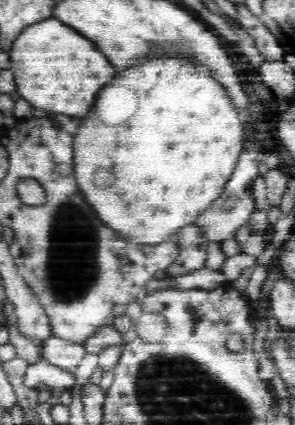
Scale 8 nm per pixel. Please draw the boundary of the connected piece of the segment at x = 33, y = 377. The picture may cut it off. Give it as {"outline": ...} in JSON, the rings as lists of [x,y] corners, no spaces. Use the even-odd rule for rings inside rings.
{"outline":[[[42,359],[33,365],[28,365],[23,380],[24,388],[32,390],[38,386],[55,387],[62,391],[63,389],[70,390],[74,384],[74,372],[69,372],[50,364],[50,362]]]}

